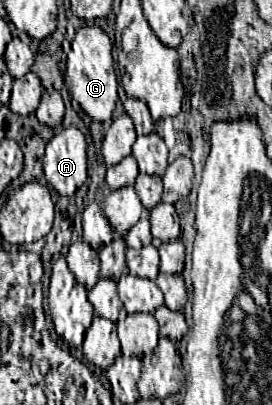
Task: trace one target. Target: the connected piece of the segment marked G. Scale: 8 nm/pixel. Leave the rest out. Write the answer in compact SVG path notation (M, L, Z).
M83 26L75 40L71 42L71 52L67 56L67 82L71 88L73 98L79 102L79 106L97 122L111 120L111 114L115 110L115 104L119 100L117 96L117 74L113 66L111 56L111 40L99 26Z

